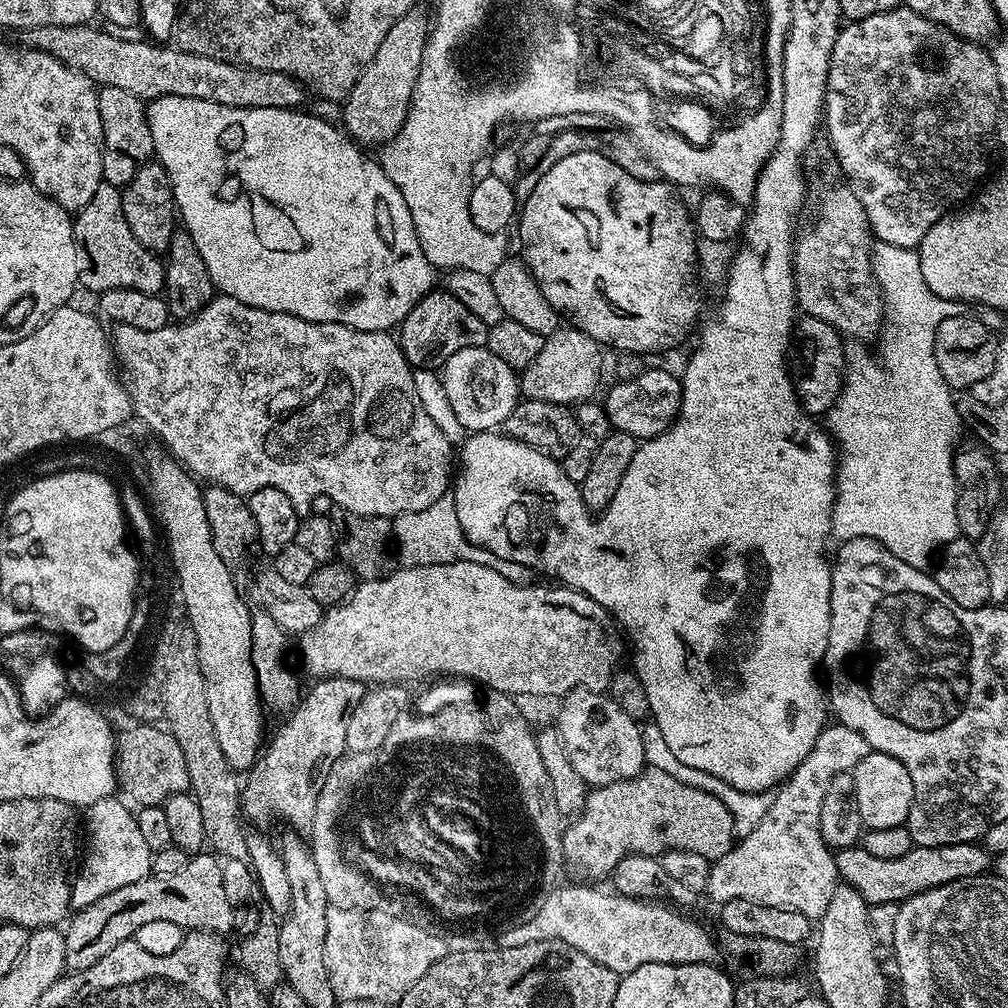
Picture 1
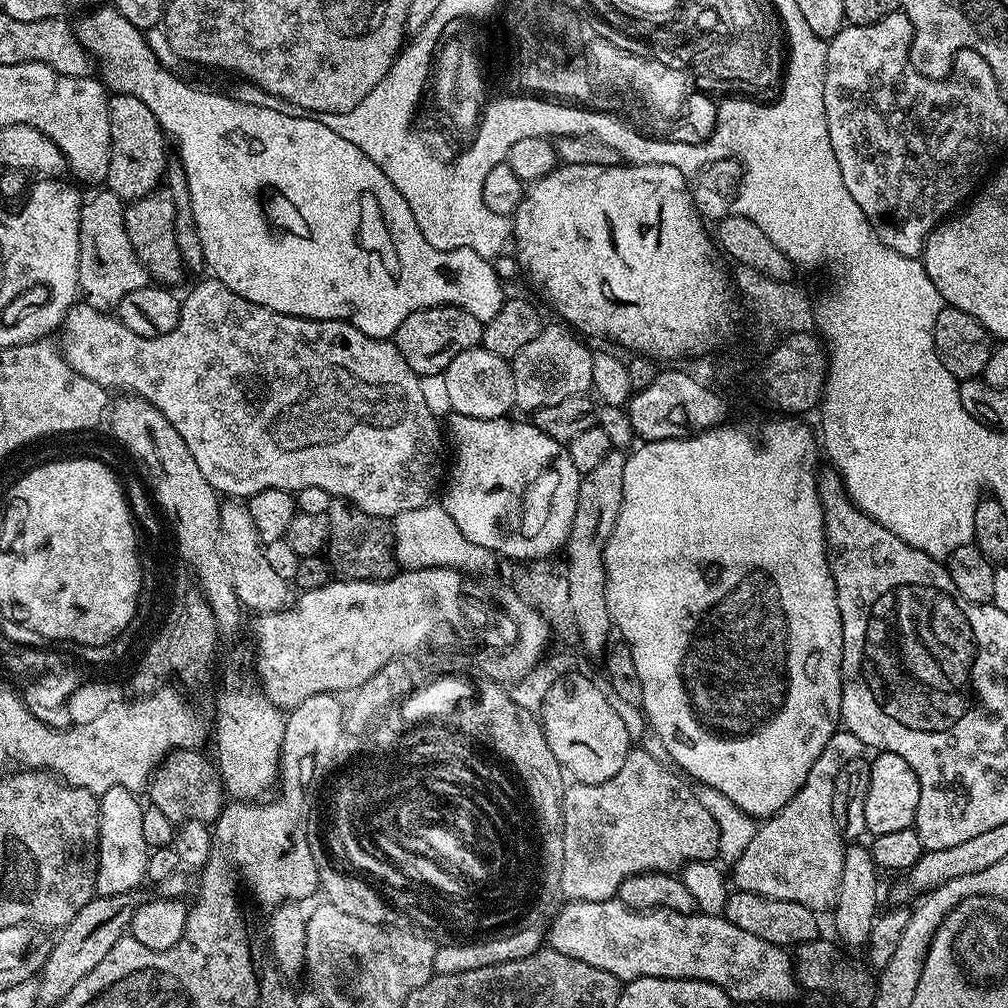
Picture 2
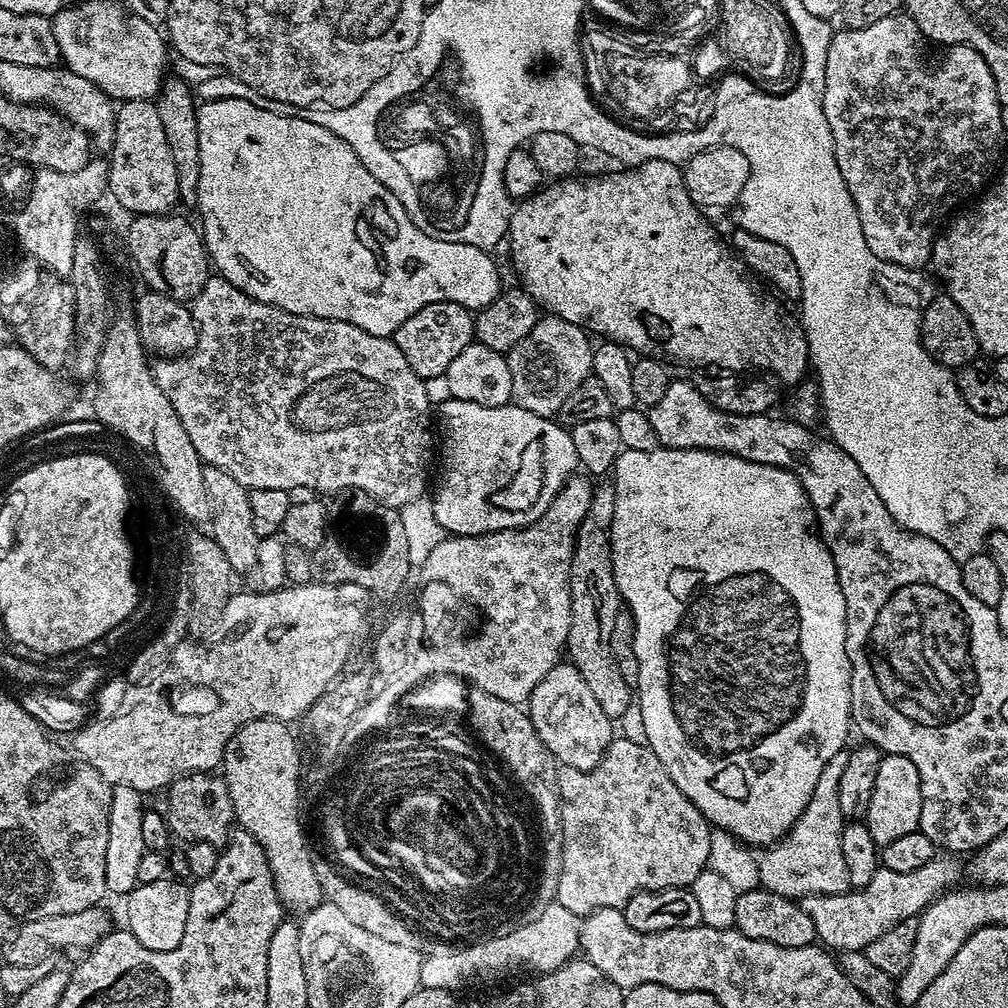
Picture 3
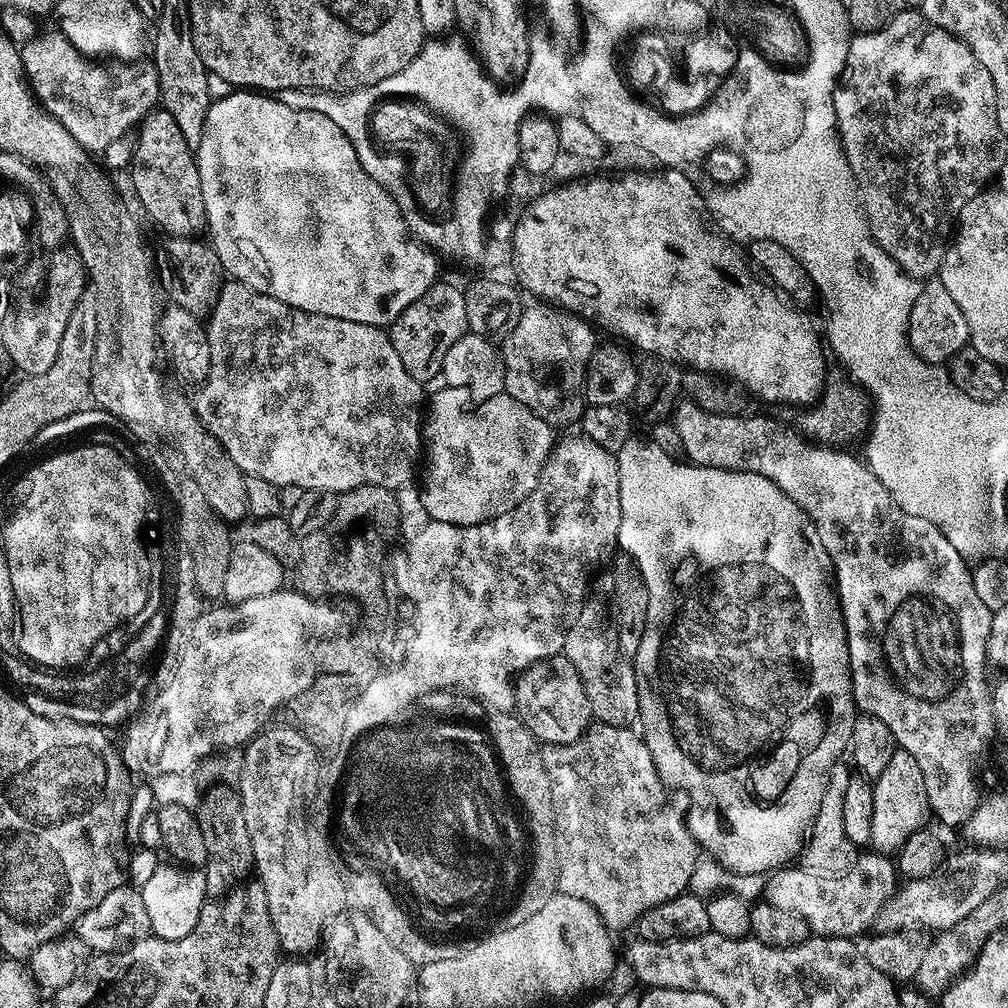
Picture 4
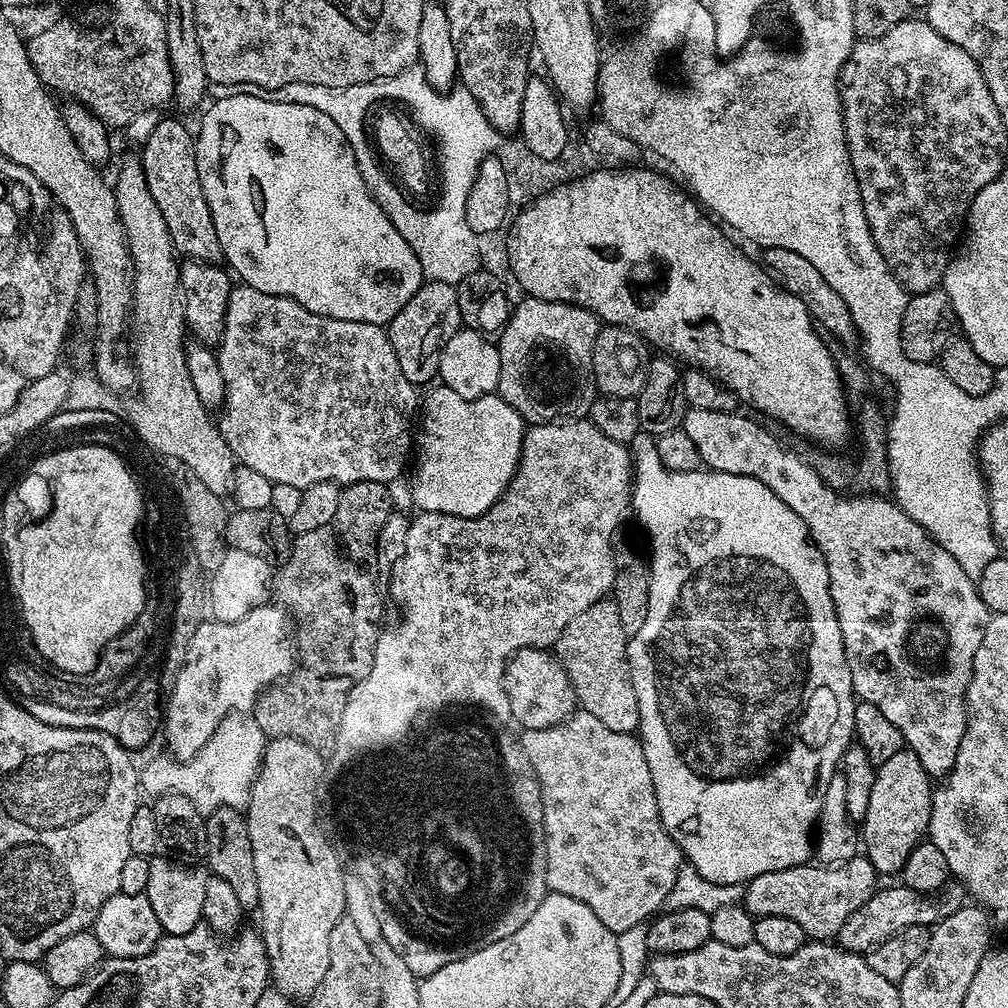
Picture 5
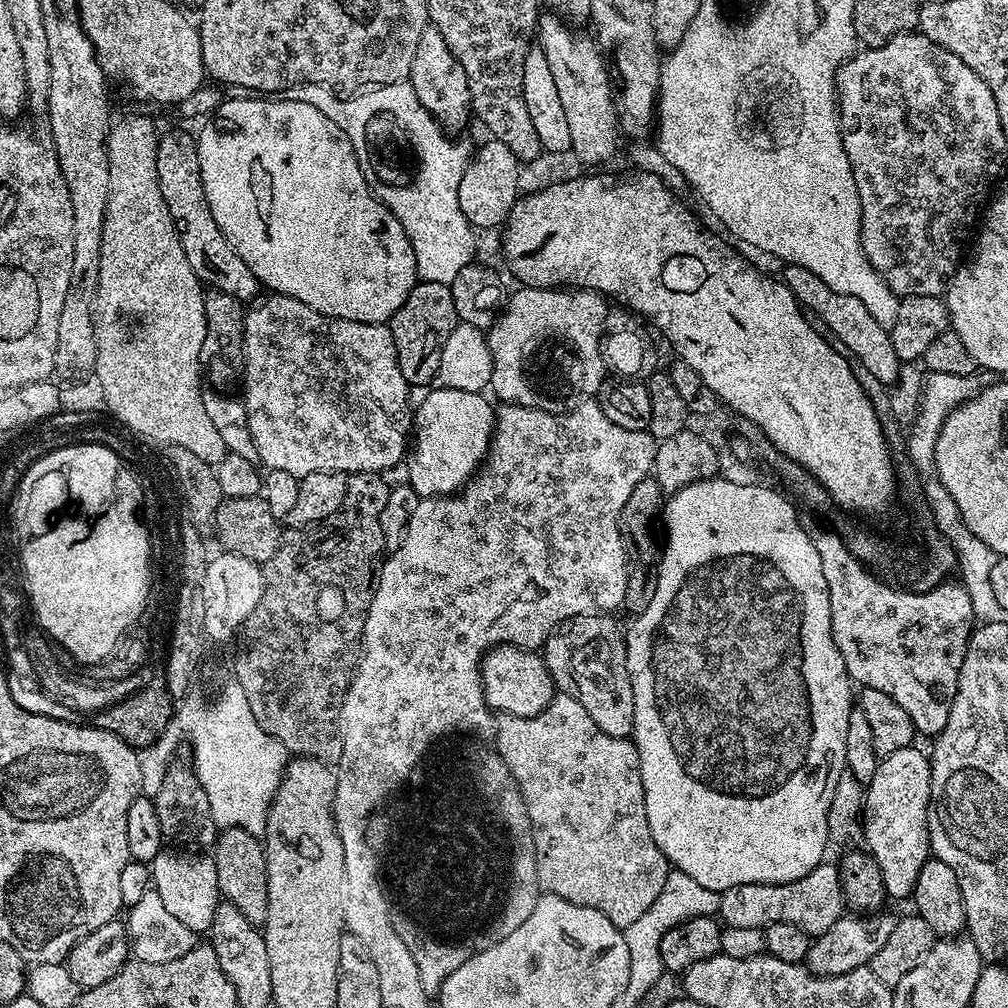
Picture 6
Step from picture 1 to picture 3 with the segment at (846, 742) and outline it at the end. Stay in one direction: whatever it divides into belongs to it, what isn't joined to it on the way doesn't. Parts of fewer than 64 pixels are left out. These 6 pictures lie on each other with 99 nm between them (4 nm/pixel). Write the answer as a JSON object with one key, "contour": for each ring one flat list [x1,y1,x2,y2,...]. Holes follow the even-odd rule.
{"contour":[[843,751,826,762,818,778,818,786,814,786,814,794,810,794,810,802,806,802,806,810,802,810,785,836,763,849,764,856,762,852,759,857,760,887,793,898,849,891,850,874,842,859,842,830,846,818,842,814,842,806,838,806,838,785,846,771,847,757,848,752]]}

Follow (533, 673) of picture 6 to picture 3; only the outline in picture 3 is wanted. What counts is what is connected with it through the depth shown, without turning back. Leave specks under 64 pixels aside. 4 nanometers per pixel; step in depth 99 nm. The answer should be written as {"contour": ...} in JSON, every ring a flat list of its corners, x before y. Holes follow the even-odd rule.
{"contour":[[561,662,534,686,526,701,528,717,538,730,538,738,550,750,550,754,565,768,578,768,588,772,604,757,604,752,614,739,614,721,608,717,586,687,582,674,570,662]]}

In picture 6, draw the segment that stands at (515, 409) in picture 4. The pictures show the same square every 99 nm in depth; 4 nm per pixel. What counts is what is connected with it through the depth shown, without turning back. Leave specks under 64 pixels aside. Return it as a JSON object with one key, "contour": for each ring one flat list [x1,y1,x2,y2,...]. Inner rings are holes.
{"contour":[[432,386,422,406,414,409,414,439,411,441,410,455,406,460,409,468,407,485,421,498,459,493,460,489,471,480,476,469,484,463,484,457,488,455,488,446,492,443,492,430,495,426,494,404,484,392]]}

